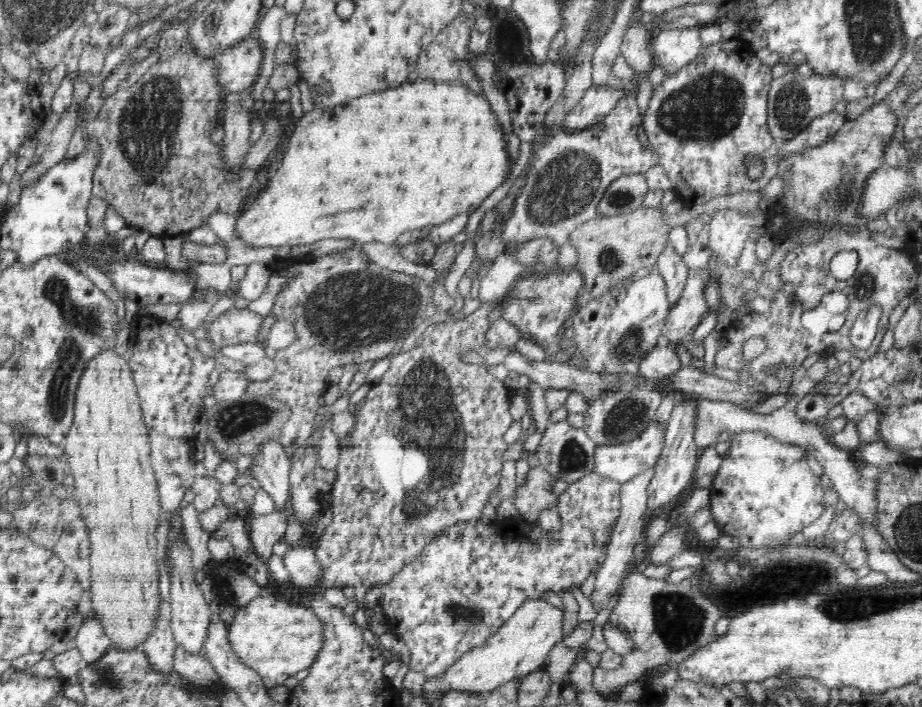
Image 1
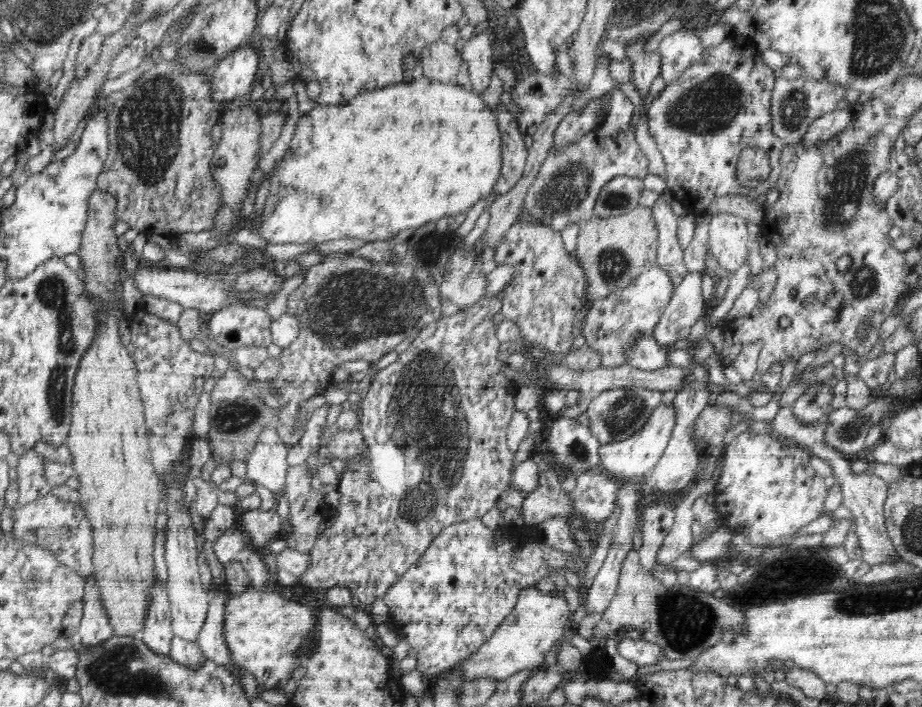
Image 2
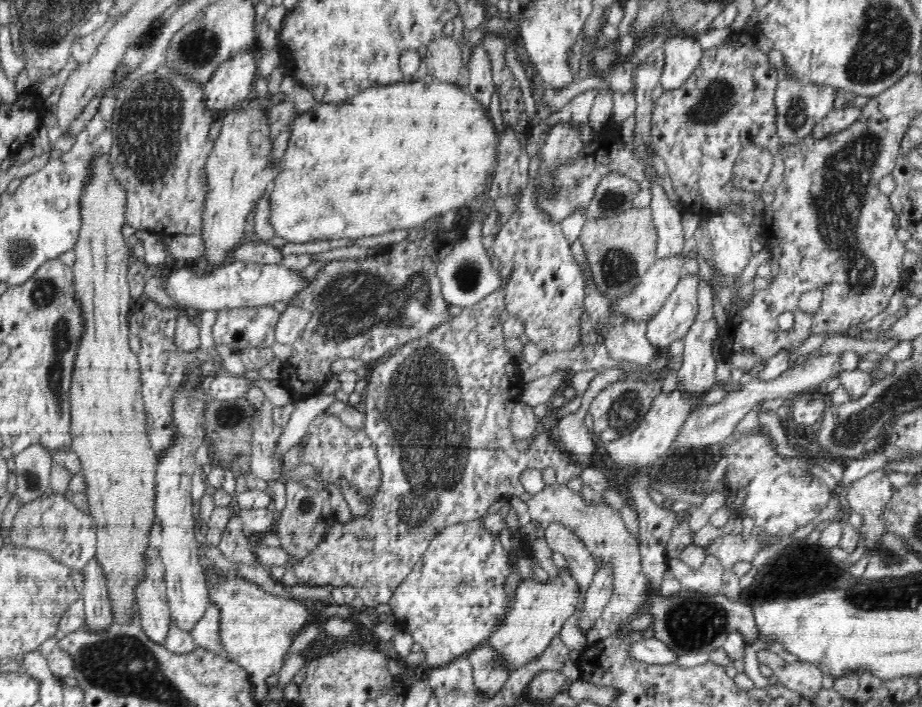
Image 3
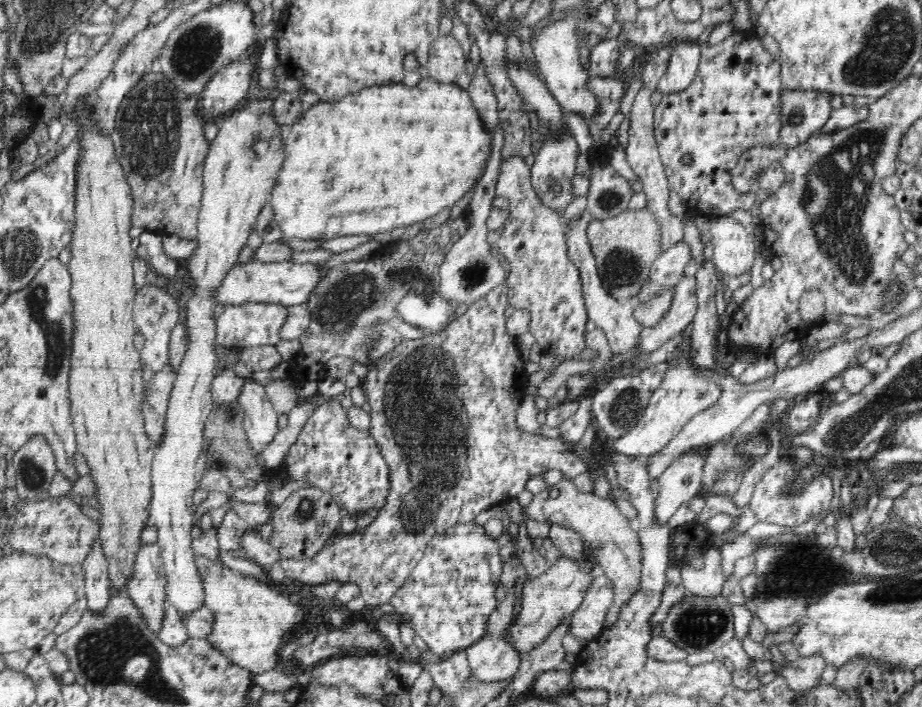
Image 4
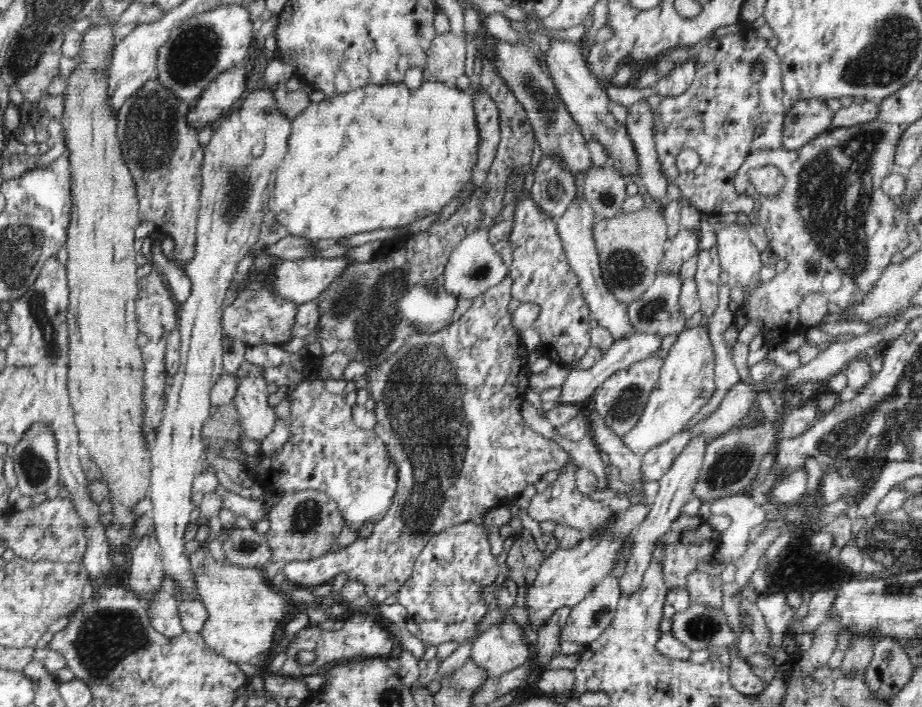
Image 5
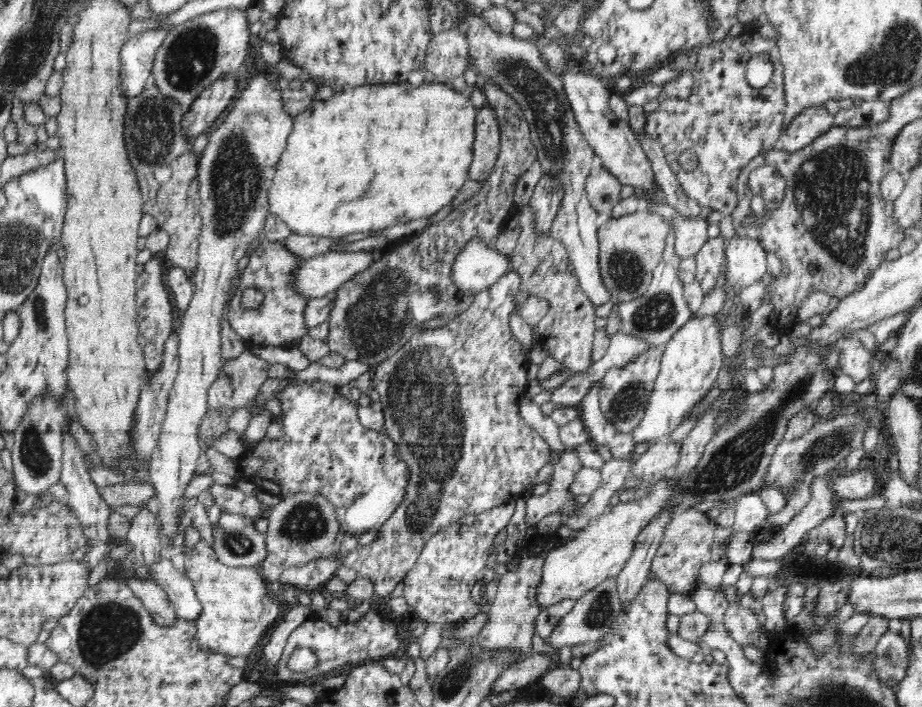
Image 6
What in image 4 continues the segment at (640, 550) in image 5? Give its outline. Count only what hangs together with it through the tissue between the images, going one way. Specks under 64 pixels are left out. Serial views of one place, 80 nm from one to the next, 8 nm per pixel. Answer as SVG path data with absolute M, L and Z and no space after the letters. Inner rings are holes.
M699 447L684 452L659 476L654 500L654 517L658 523L667 523L684 502L702 492L705 462L698 453L701 450Z

